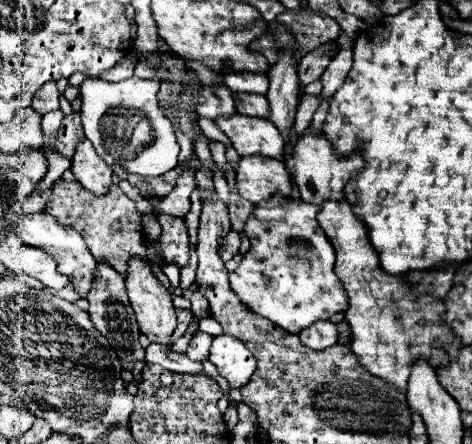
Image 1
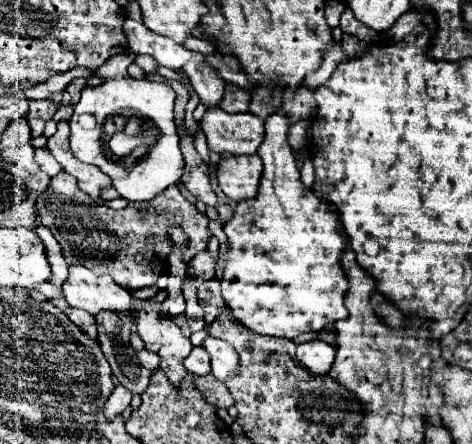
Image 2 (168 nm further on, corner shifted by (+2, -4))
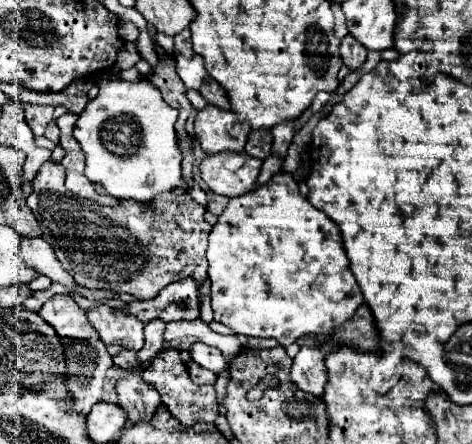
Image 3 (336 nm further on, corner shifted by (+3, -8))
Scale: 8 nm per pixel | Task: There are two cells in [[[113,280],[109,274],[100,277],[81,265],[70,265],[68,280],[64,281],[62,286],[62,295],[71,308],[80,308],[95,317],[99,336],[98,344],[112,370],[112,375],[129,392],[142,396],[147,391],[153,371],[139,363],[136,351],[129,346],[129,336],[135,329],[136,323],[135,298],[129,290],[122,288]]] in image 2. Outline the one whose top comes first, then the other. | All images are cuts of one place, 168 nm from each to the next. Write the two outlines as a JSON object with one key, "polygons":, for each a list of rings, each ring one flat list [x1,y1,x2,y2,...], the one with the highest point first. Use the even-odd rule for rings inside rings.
{"polygons":[[[70,265,62,295,71,308,85,310,93,317,108,311,136,323,135,298,113,280,109,274,100,277,81,265]],[[103,311,95,315,98,344,117,382,132,394,142,396,147,391,152,370,144,368,129,346,129,336,135,323,129,317,119,317,114,312]]]}

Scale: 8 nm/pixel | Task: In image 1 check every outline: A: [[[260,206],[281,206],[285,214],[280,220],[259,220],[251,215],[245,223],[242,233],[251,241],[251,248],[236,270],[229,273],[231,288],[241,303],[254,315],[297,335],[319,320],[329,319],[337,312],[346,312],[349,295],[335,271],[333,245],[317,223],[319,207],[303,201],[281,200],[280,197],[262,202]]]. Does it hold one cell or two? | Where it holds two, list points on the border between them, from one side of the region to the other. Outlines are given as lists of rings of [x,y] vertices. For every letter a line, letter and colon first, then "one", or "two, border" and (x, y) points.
A: one

